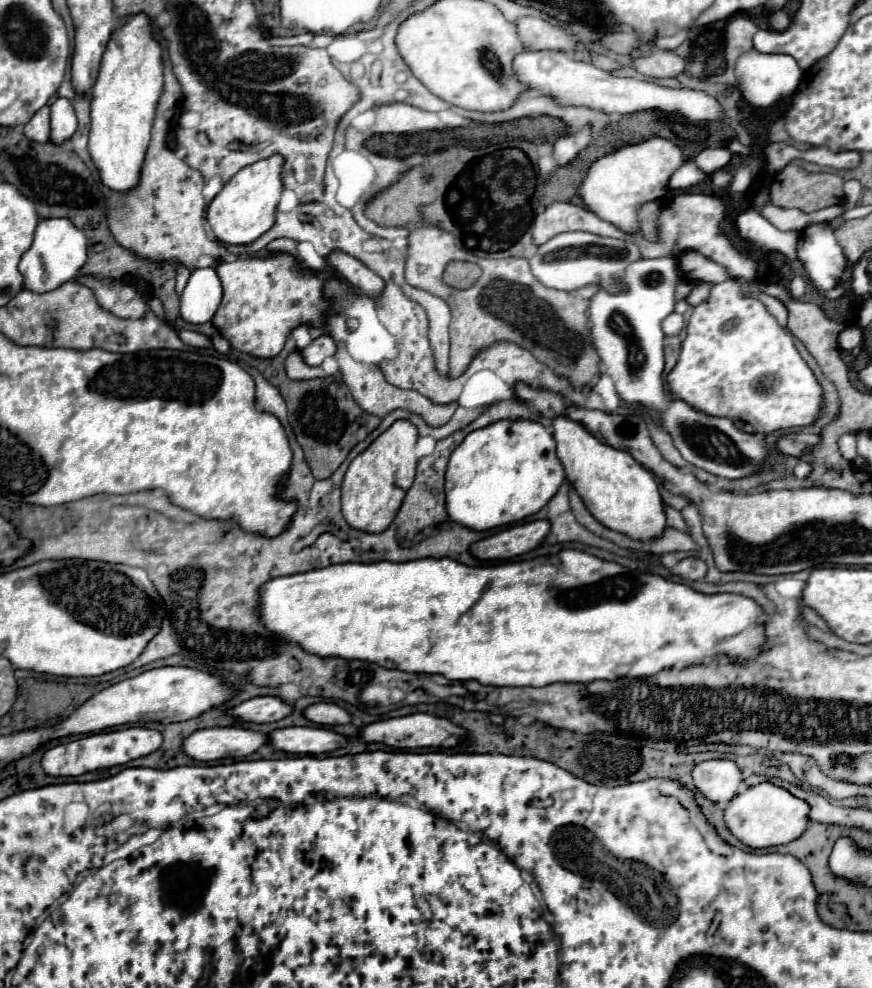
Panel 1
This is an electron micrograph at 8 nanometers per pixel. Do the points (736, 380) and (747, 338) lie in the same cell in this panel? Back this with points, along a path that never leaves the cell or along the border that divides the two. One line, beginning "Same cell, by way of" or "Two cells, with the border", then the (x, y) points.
Same cell, by way of (737, 358)

